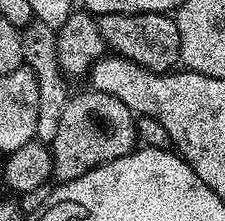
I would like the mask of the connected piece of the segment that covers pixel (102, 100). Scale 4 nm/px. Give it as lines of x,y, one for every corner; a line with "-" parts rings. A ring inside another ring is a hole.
84,89
80,95
72,94
61,111
57,135
49,144
54,182
68,183
82,175
90,175
93,168
117,161
117,157
125,157
136,150
135,121
131,110
109,93

